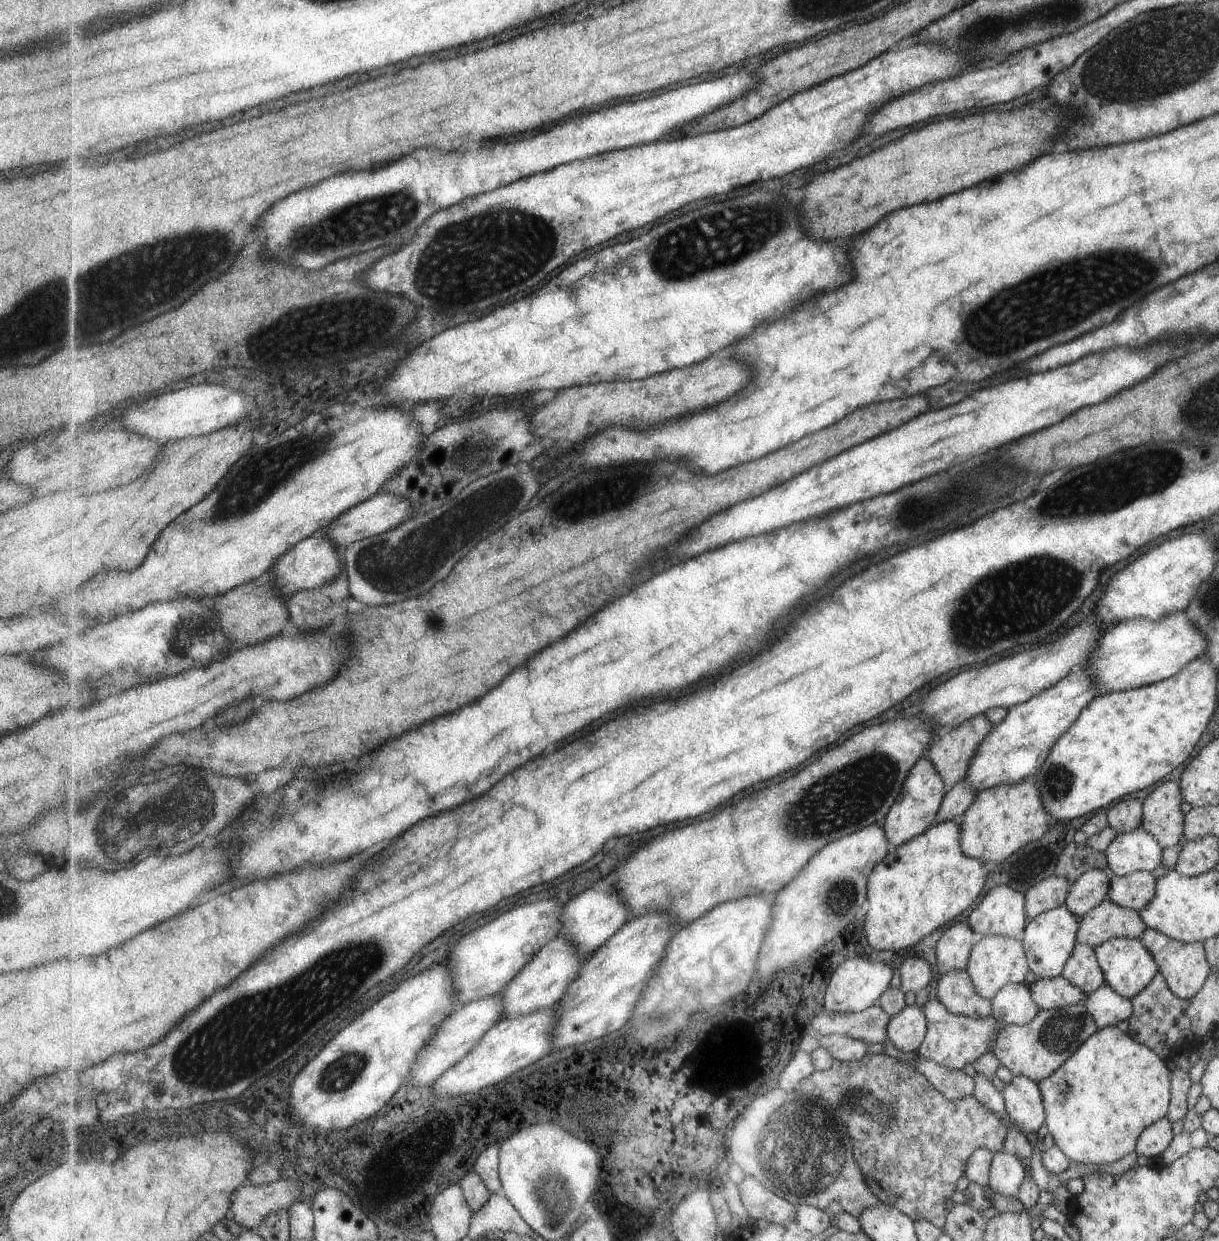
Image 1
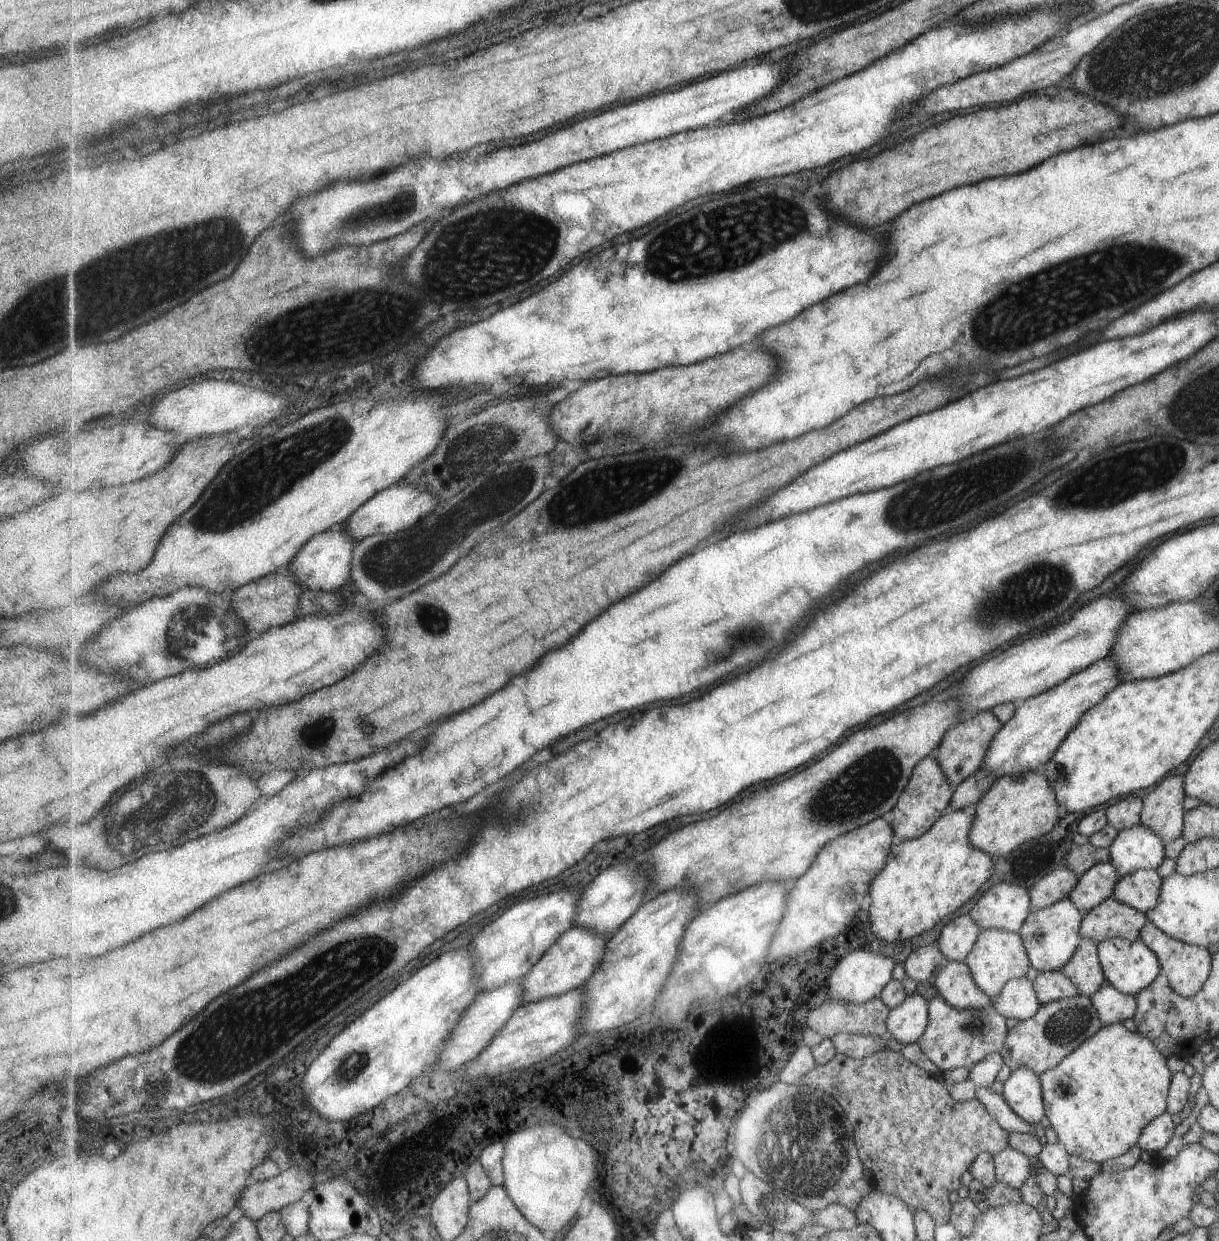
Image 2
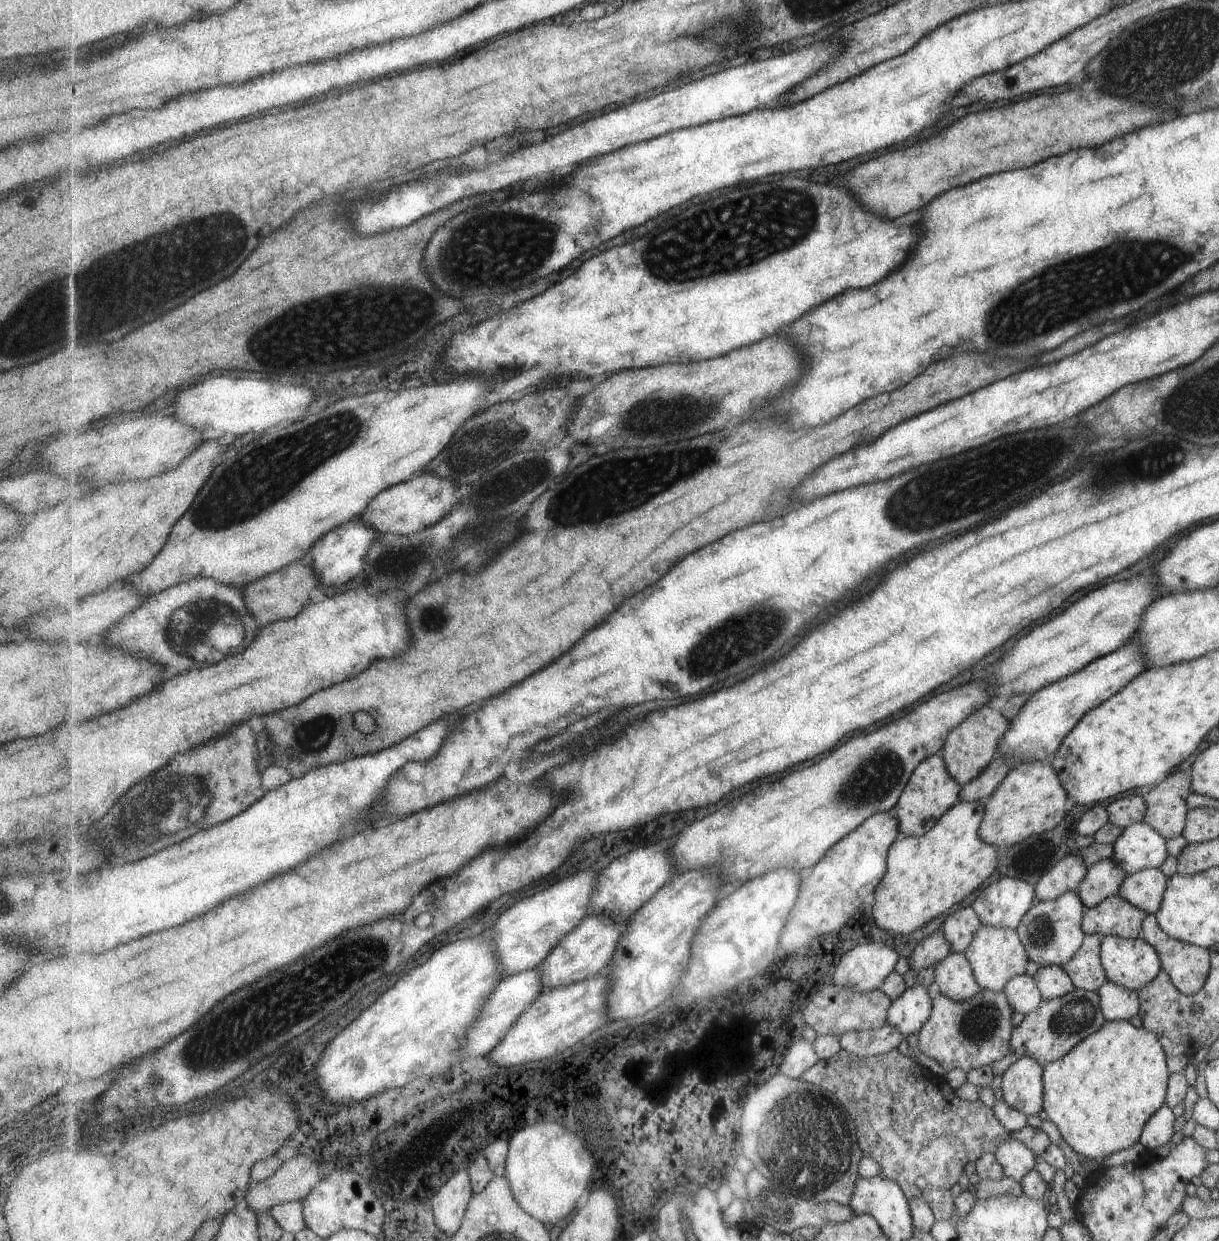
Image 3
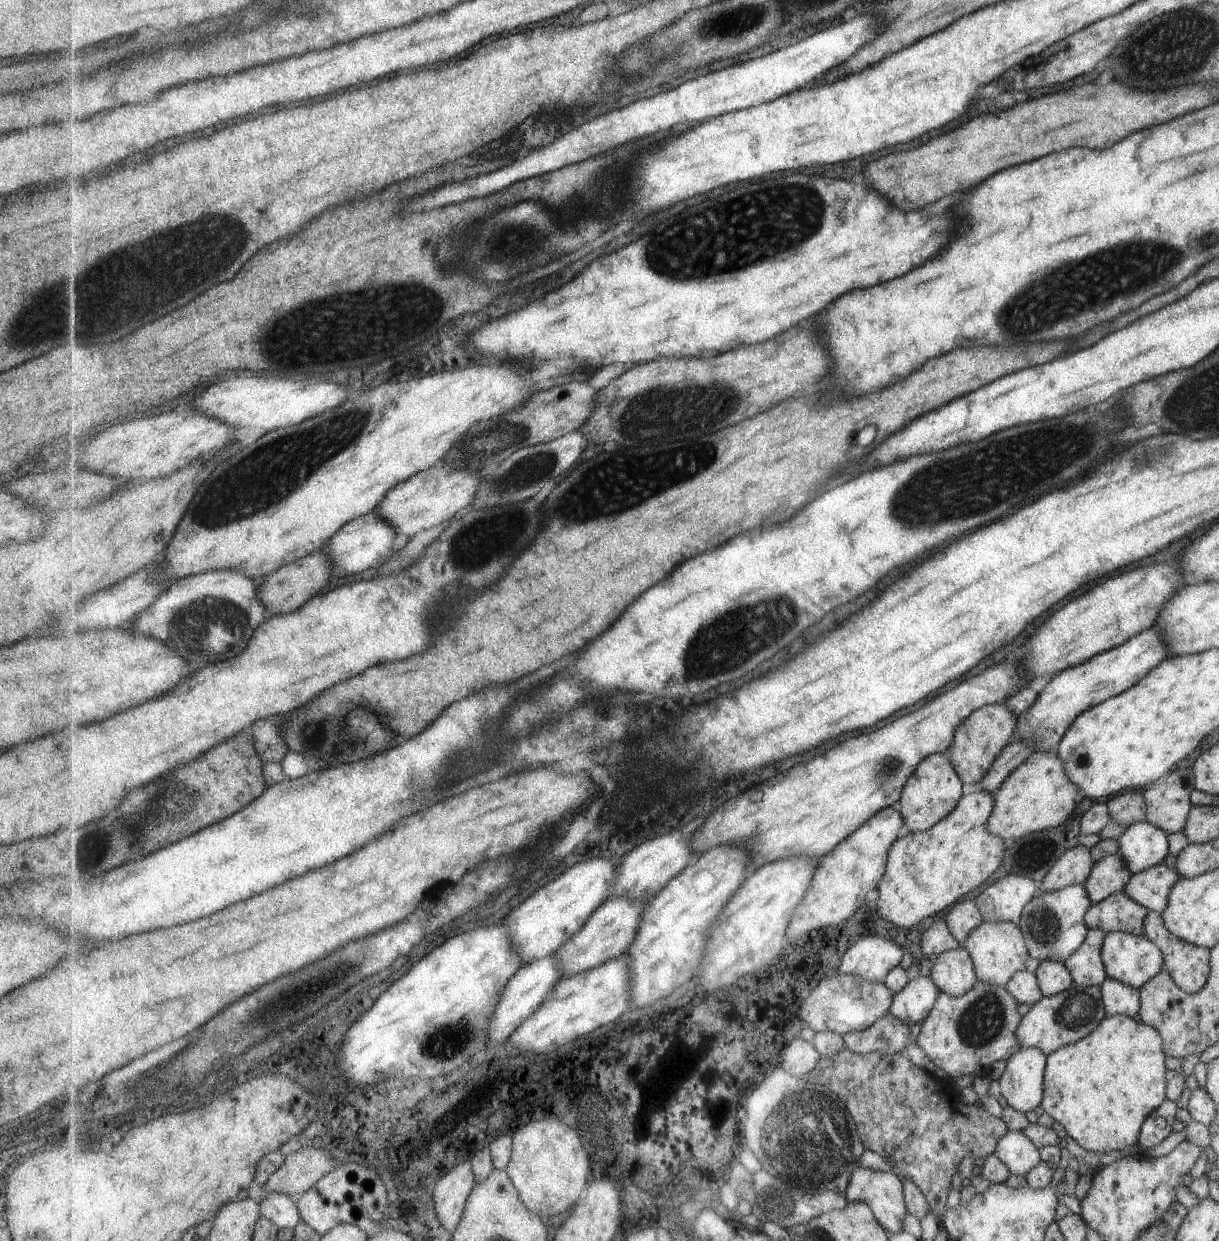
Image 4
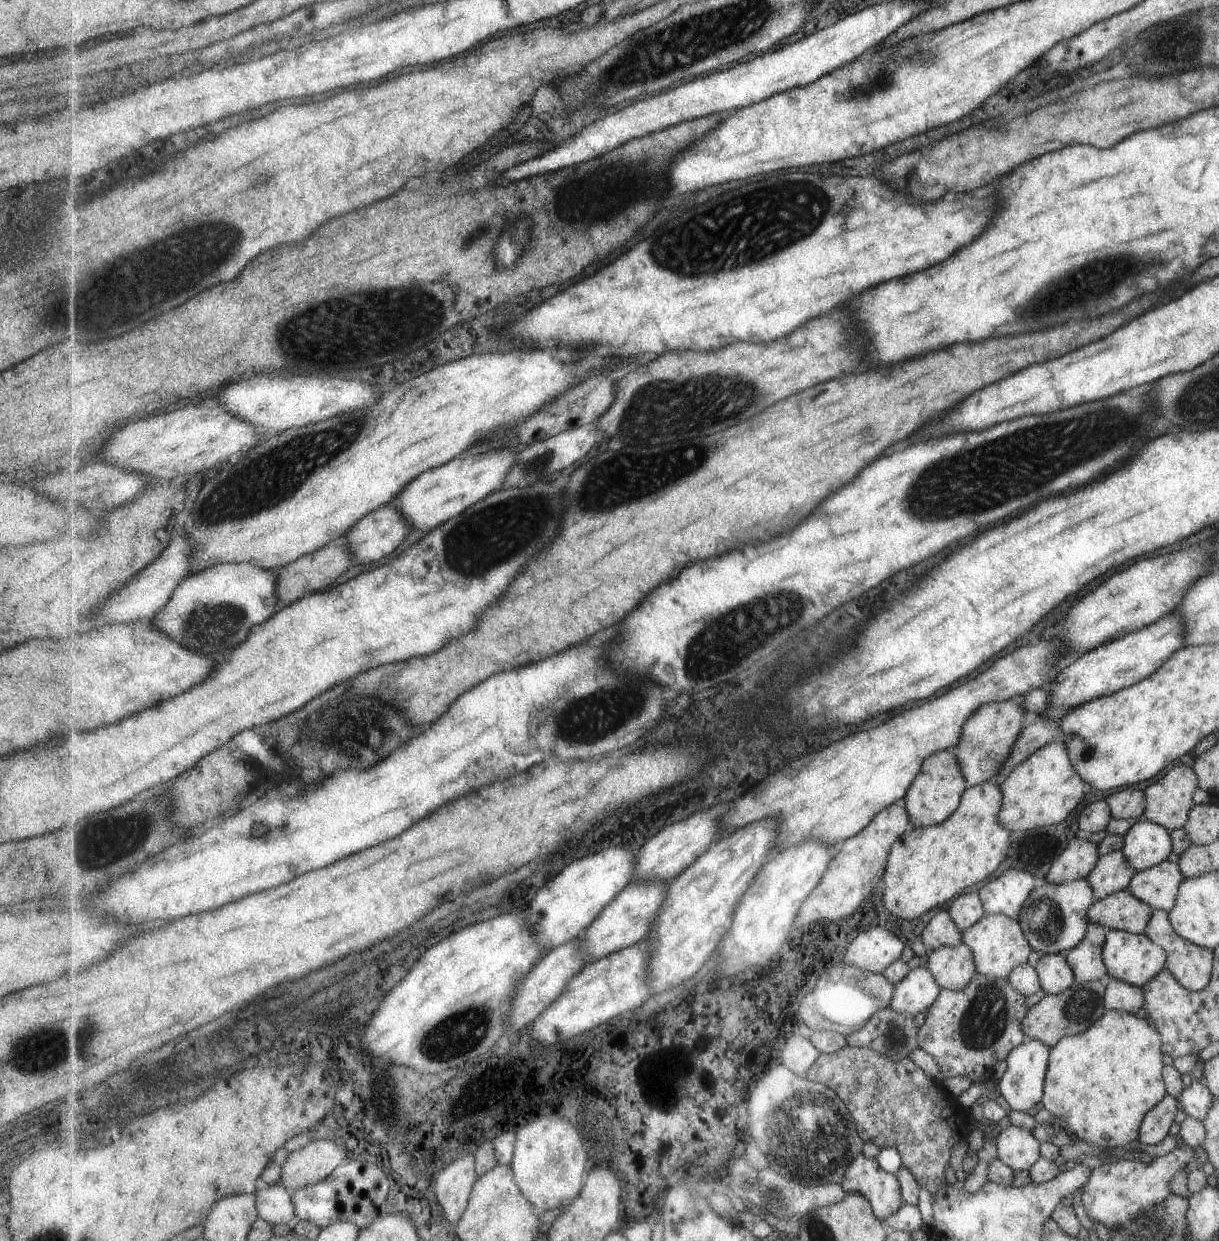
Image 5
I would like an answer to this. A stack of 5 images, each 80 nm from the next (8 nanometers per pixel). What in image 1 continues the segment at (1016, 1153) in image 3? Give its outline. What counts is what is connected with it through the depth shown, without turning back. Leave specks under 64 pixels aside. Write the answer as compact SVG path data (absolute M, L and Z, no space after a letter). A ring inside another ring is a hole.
M997 1151L990 1165L988 1186L992 1192L1003 1196L1016 1196L1021 1188L1023 1177L1027 1175L1021 1166L1020 1158Z

